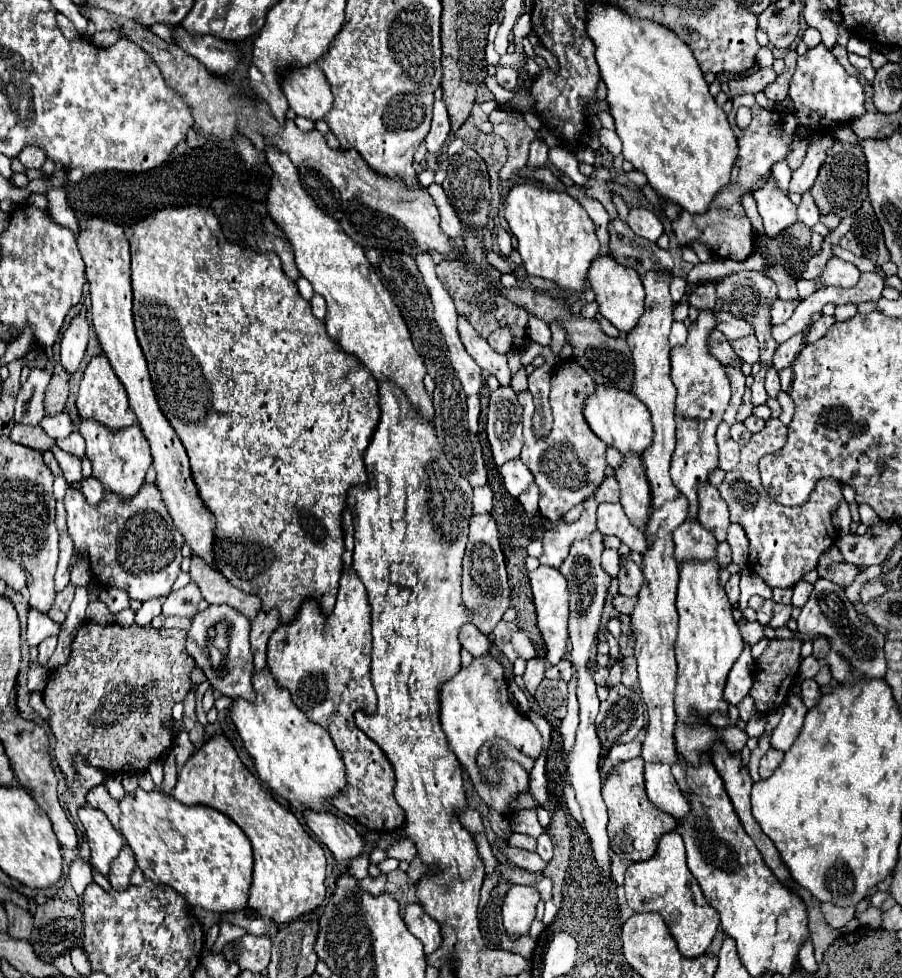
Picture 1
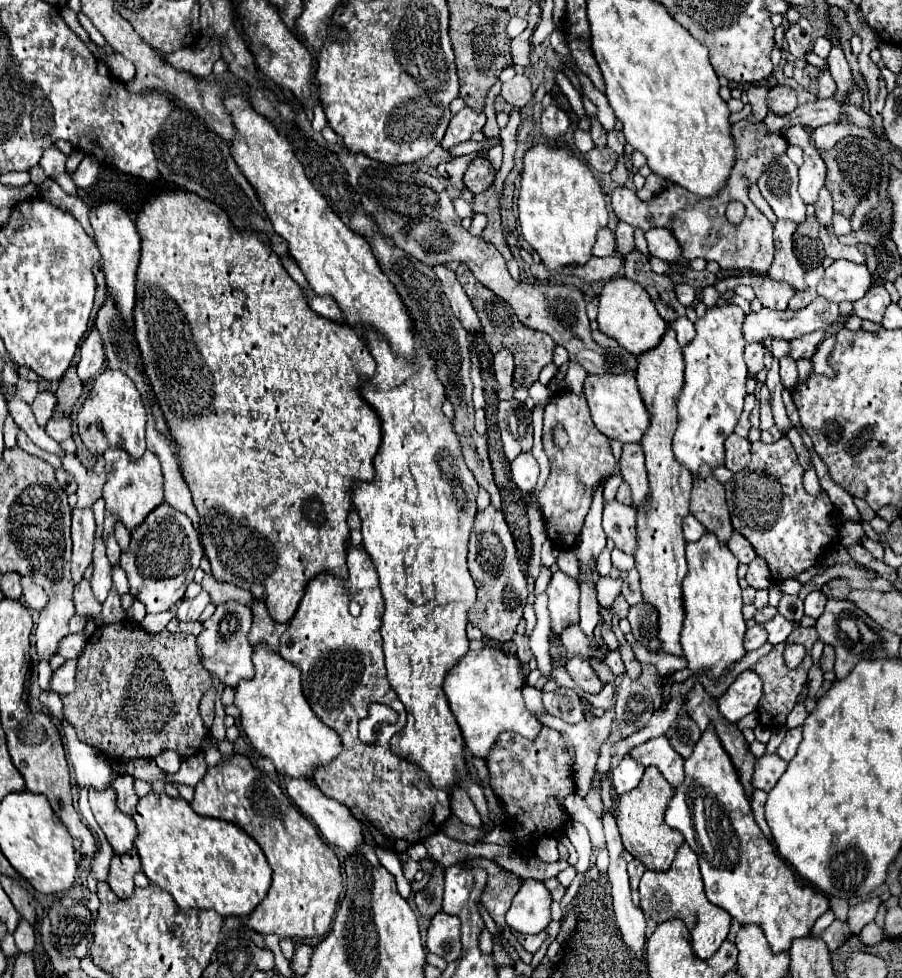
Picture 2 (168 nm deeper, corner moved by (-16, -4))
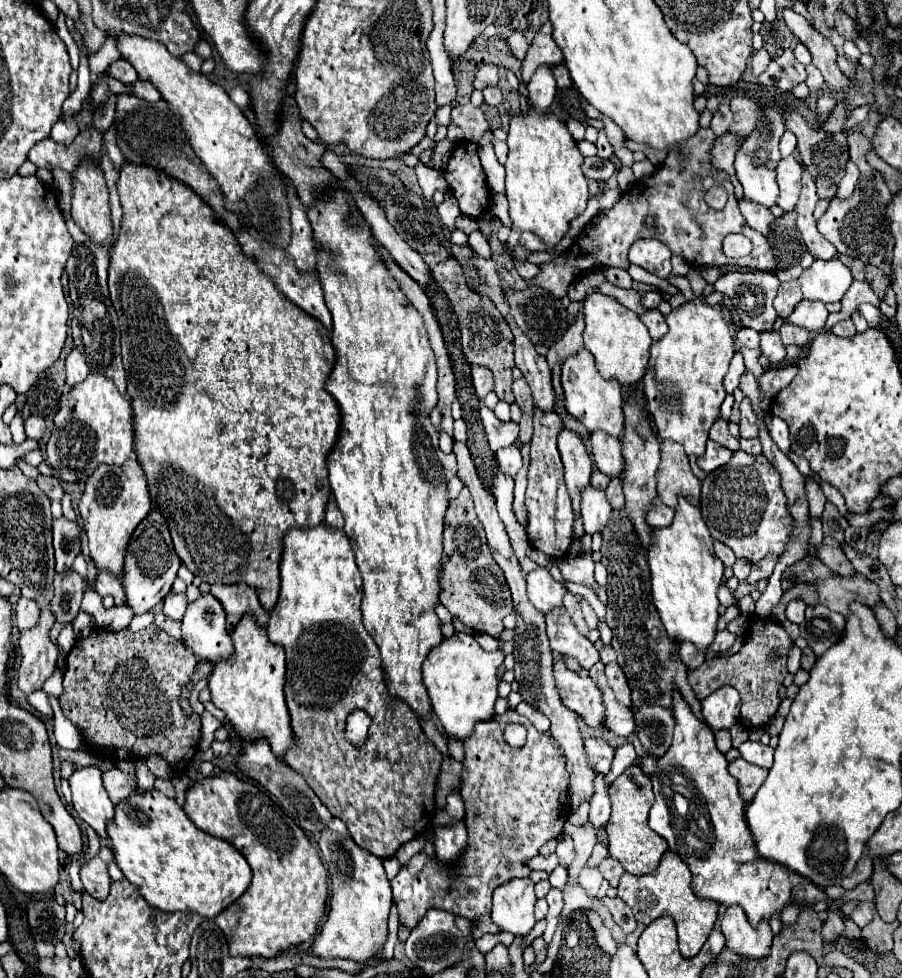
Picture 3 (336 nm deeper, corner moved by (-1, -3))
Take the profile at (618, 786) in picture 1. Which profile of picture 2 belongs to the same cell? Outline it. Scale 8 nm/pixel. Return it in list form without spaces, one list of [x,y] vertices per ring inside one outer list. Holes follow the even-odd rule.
[[[646,768],[640,786],[636,790],[630,790],[628,794],[622,794],[618,798],[618,828],[624,842],[624,848],[646,864],[648,870],[668,870],[676,850],[680,844],[684,844],[684,836],[678,830],[672,830],[664,822],[664,814],[668,808],[668,800],[672,800],[672,786],[664,782],[660,770]]]

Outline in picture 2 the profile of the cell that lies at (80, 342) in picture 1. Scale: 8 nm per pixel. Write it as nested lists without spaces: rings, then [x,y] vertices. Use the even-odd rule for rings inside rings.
[[[94,326],[80,346],[80,362],[78,362],[80,380],[88,382],[90,378],[94,378],[100,372],[102,362],[104,362],[104,346],[102,346],[100,332]]]

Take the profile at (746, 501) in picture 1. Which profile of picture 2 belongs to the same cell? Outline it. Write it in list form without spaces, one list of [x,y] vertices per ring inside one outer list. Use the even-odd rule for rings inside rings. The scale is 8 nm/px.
[[[786,436],[774,444],[754,442],[752,462],[746,470],[734,474],[724,488],[734,530],[752,542],[756,554],[766,560],[776,582],[798,578],[840,540],[832,520],[834,504],[824,490],[818,496],[806,494],[798,454]]]

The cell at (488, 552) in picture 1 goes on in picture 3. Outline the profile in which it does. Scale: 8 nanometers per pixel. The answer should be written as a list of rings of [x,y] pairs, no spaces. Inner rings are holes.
[[[467,487],[455,501],[449,503],[445,513],[443,533],[443,561],[441,561],[441,593],[439,601],[463,625],[499,639],[503,631],[503,617],[513,611],[511,591],[507,587],[501,567],[493,561],[485,531],[473,509],[473,497]]]

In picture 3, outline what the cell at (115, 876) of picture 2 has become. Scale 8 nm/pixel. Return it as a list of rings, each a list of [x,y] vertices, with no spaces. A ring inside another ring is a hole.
[[[103,843],[101,849],[99,849],[99,853],[97,853],[93,859],[85,861],[85,863],[81,865],[81,871],[79,871],[81,881],[83,881],[83,885],[85,885],[85,891],[87,891],[91,897],[99,899],[99,901],[103,901],[103,899],[109,895],[111,877],[109,877],[109,873],[107,873],[107,865],[109,865],[111,861],[113,861],[113,851]]]

